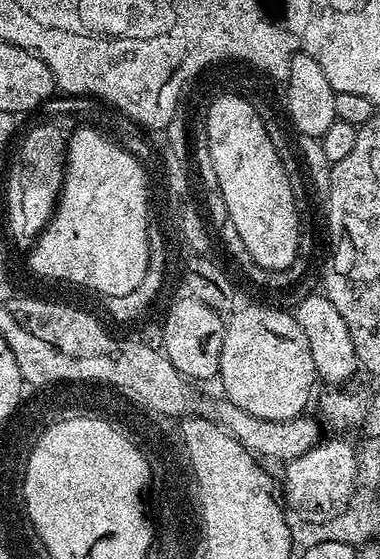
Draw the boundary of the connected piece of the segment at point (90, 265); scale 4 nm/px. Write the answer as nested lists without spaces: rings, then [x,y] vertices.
[[[87,132],[78,137],[70,137],[68,139],[68,151],[65,160],[65,181],[61,186],[61,193],[57,200],[56,209],[53,212],[52,218],[33,244],[37,254],[37,267],[42,270],[42,272],[49,273],[53,280],[60,280],[60,278],[62,278],[65,282],[74,282],[77,286],[86,286],[85,290],[93,294],[106,294],[107,296],[117,297],[134,291],[143,280],[144,273],[147,272],[145,265],[145,254],[147,251],[145,251],[142,245],[145,236],[144,190],[145,186],[139,180],[137,167],[130,164],[129,158],[126,153],[122,153],[122,150],[99,140],[97,134]]]

